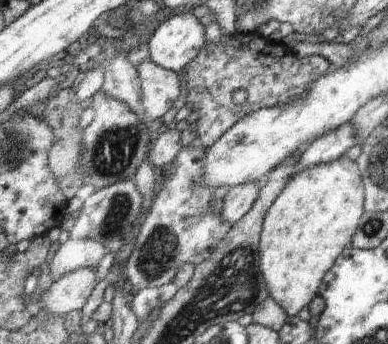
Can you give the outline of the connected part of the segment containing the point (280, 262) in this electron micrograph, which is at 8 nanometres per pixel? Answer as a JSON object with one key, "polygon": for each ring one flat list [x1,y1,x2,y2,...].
{"polygon":[[341,155,332,161,314,164,297,171,270,204,262,220,258,244,259,270,261,271,268,296,271,297,288,317,307,306,318,292,323,275,331,268,335,259,352,239,361,213,364,211,364,190,356,161]]}

